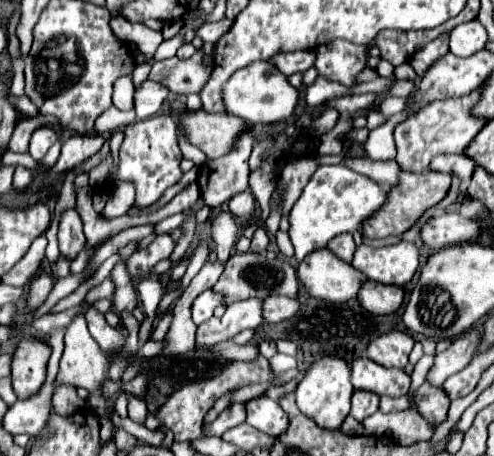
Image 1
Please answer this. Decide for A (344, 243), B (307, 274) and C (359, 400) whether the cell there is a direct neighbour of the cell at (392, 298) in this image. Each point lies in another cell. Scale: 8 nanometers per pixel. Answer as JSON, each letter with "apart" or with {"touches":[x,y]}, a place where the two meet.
{"A":"apart","B":{"touches":[359,289]},"C":"apart"}

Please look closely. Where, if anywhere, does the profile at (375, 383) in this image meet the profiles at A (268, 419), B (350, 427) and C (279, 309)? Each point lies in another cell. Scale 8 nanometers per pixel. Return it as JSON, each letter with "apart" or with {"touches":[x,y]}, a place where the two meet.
{"A":"apart","B":"apart","C":"apart"}

